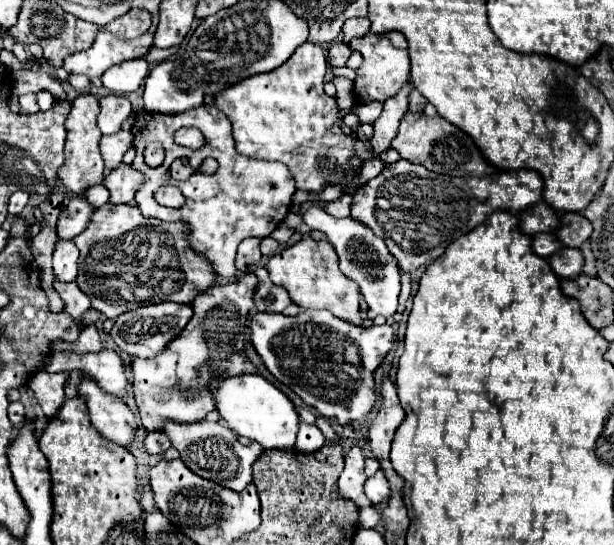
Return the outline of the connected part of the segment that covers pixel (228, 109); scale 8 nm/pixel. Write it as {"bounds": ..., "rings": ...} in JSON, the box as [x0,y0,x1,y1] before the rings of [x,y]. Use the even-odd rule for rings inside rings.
{"bounds":[215,43,373,193],"rings":[[[303,43],[287,63],[269,73],[259,73],[223,89],[215,99],[233,125],[235,149],[241,155],[281,161],[289,167],[297,189],[317,193],[325,185],[341,183],[345,179],[345,167],[351,155],[359,155],[363,161],[373,157],[371,143],[347,137],[339,123],[339,111],[335,99],[325,95],[323,77],[327,71],[327,59],[319,45]]]}

